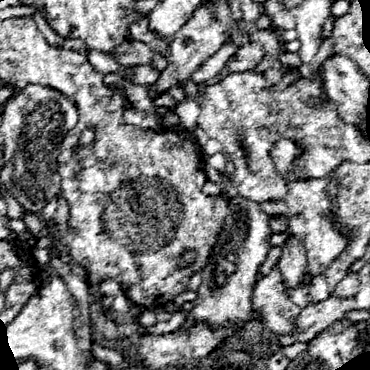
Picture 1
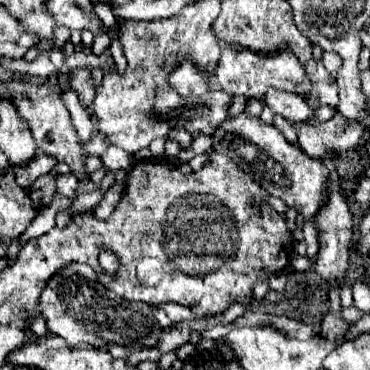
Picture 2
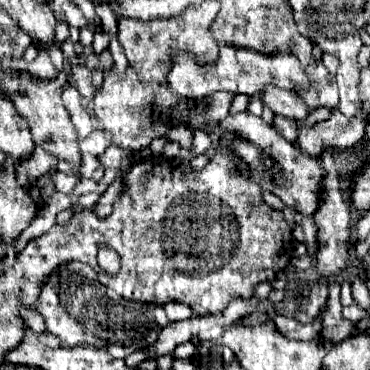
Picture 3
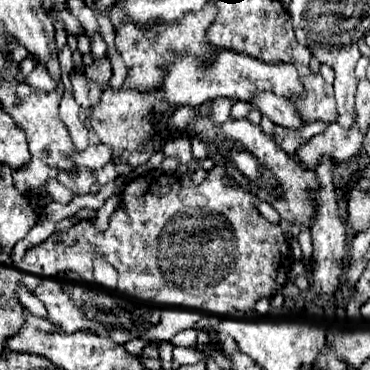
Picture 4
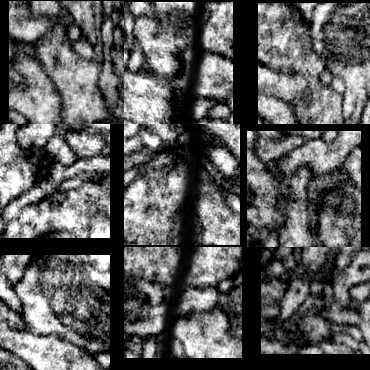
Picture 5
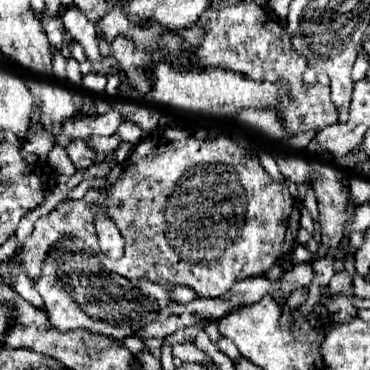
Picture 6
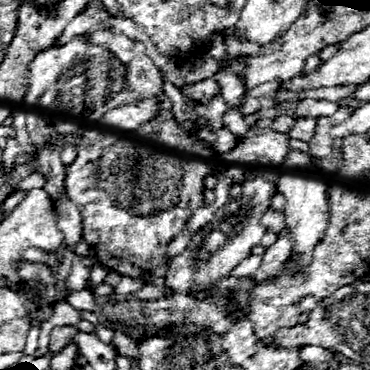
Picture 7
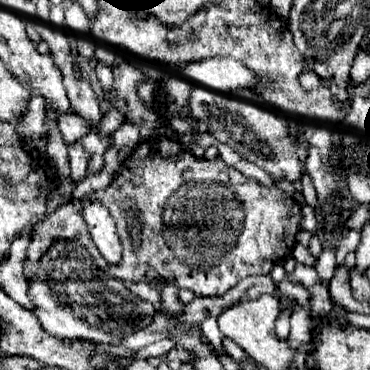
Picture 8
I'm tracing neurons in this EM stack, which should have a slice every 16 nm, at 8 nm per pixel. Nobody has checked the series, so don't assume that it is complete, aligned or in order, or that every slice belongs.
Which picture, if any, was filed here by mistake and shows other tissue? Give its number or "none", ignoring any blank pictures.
none

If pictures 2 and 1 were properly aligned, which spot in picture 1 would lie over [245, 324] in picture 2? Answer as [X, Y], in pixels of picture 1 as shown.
[73, 286]

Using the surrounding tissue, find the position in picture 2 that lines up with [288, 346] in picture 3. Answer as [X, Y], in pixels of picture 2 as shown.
[288, 346]

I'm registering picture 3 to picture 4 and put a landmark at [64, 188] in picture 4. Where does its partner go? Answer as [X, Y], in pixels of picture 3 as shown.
[66, 175]

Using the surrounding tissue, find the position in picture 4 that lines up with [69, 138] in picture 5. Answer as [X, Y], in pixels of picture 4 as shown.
[62, 177]

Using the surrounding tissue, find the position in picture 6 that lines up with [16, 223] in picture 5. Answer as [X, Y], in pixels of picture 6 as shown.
[30, 238]

